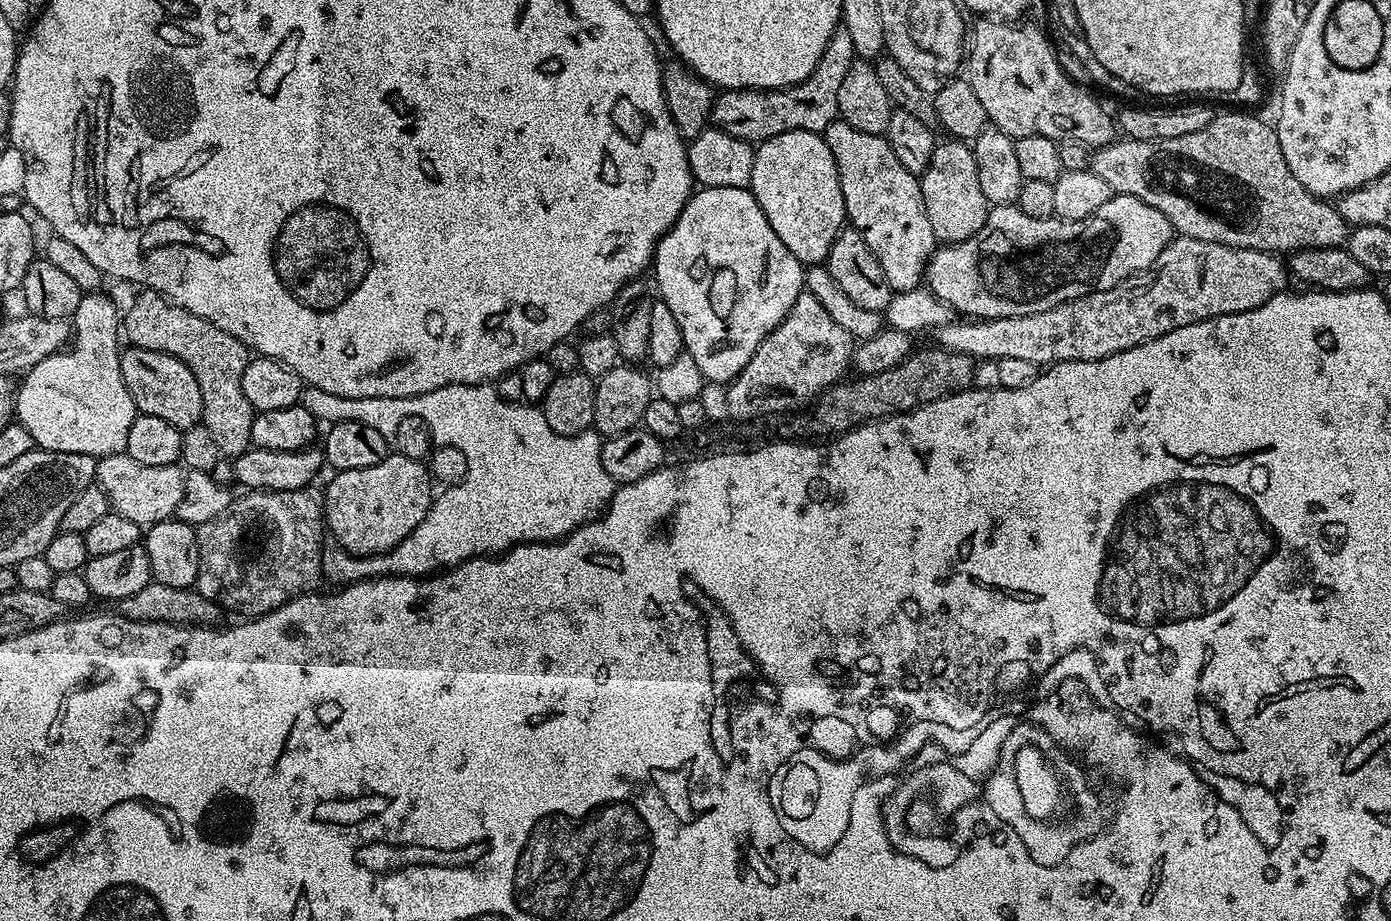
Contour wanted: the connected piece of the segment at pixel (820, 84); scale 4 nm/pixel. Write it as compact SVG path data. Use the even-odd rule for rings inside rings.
M841 26L830 38L818 66L801 84L779 90L741 88L725 91L715 97L710 113L711 123L739 140L749 142L769 140L794 130L823 133L824 128L837 119L838 86L842 86L842 78L846 78L846 70L850 70L855 59L854 42L850 42L847 28Z

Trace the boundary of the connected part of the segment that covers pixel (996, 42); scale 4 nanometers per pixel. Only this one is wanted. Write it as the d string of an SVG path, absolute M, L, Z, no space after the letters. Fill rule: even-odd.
M980 18L975 21L976 29L970 32L970 47L966 52L966 79L970 82L970 86L974 86L974 94L978 94L979 100L982 101L982 107L985 108L989 121L999 132L1004 132L1007 136L1019 138L1021 136L1029 136L1030 134L1038 134L1045 136L1057 142L1071 142L1074 144L1084 145L1089 150L1104 148L1107 144L1111 144L1118 136L1118 124L1094 97L1091 96L1089 89L1083 83L1077 83L1064 72L1063 67L1057 56L1057 49L1054 47L1053 41L1048 41L1042 33L1036 28L1019 28L1019 23L1005 22L1000 18Z

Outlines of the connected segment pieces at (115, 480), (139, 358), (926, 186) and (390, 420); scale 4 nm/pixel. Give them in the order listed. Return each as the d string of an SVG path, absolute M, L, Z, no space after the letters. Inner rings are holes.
M116 452L97 459L95 483L108 495L111 511L122 514L122 518L130 518L130 522L147 526L176 516L176 508L184 497L186 472L176 464L142 466L142 462L134 462L134 458L124 452Z
M128 346L121 351L120 369L126 390L130 390L130 398L134 398L139 415L163 418L165 422L170 422L170 426L181 430L203 421L202 390L198 390L198 378L194 378L194 374L178 362L178 358L158 350Z
M948 138L937 143L930 166L919 177L926 215L941 245L947 246L968 240L989 223L988 199L982 194L982 182L978 182L978 162L975 151L965 141Z
M491 383L451 384L450 386L442 386L430 394L411 396L410 398L338 398L338 394L326 394L326 390L318 390L317 388L308 386L304 389L302 403L306 410L310 410L310 414L316 416L317 421L324 423L325 420L325 425L331 426L338 422L362 422L362 426L370 426L374 430L378 430L378 434L389 438L395 437L398 426L402 423L402 418L421 416L427 422L429 428L432 429L433 445L443 446L449 444L458 450L462 450L462 454L466 454L466 462L468 463L468 477L461 484L445 487L443 489L444 497L441 500L440 497L433 499L432 509L426 514L426 518L422 518L422 522L418 526L414 526L412 533L402 542L398 542L398 546L394 546L389 552L379 552L373 556L353 556L351 552L347 552L346 549L339 546L329 547L322 558L322 576L327 583L329 580L332 586L347 586L357 584L360 580L379 580L381 578L424 578L429 574L435 573L437 570L455 568L456 565L462 564L466 560L474 560L478 556L503 554L517 544L555 542L567 536L568 533L580 527L581 524L586 524L590 520L597 519L609 507L614 495L614 481L610 478L610 474L606 474L606 466L602 466L602 458L600 457L602 437L599 432L589 430L579 432L577 436L558 434L552 429L550 422L546 420L543 411L539 407L533 406L528 402L510 402L500 393L499 387L493 386Z

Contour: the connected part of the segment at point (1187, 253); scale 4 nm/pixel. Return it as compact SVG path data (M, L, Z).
M1177 235L1168 247L1160 251L1159 258L1147 272L1136 272L1130 278L1118 282L1110 290L1091 292L1077 300L1054 306L1025 316L1003 316L997 320L973 319L968 324L953 322L939 333L939 343L949 352L962 352L977 361L1023 358L1037 366L1061 364L1067 360L1100 360L1103 356L1130 350L1147 340L1166 334L1175 328L1193 324L1199 320L1209 320L1215 316L1225 316L1235 312L1245 312L1273 294L1289 287L1290 273L1275 255L1258 250L1231 248L1214 242L1202 242L1198 238Z

